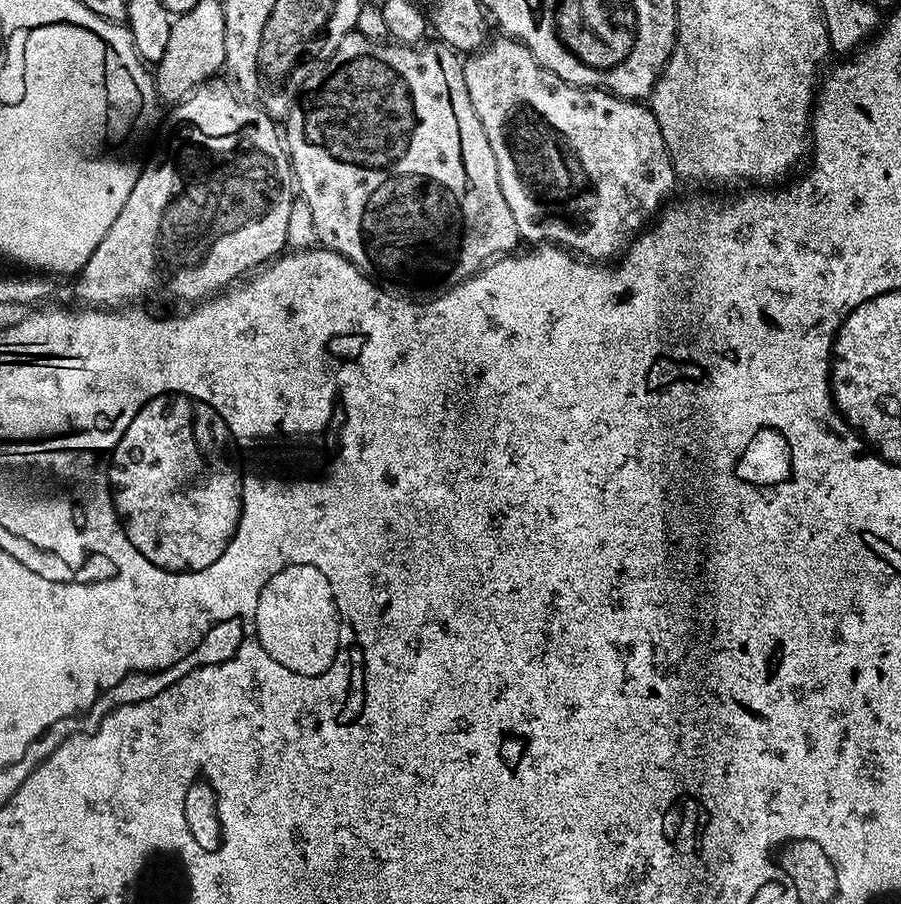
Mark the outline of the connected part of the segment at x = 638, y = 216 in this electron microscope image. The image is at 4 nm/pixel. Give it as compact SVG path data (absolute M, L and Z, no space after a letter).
M500 34L497 40L490 40L483 46L477 47L463 61L466 90L470 94L470 102L474 102L474 114L478 114L482 122L482 130L486 130L490 150L494 150L494 162L498 162L498 182L502 186L502 198L506 198L506 206L510 206L510 214L514 214L514 222L518 226L521 237L525 241L532 240L528 242L547 242L563 246L584 258L608 258L604 256L614 253L620 243L622 246L629 238L635 237L661 211L665 203L664 195L671 190L672 183L677 183L678 180L672 168L672 158L668 155L668 143L662 138L662 130L658 126L655 114L647 103L626 100L602 88L566 83L562 78L558 78L558 74L546 70L538 63L526 45L519 40L513 40L507 34Z

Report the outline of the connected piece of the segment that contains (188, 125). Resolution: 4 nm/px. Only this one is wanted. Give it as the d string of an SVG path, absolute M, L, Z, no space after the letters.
M220 79L205 80L183 100L171 105L172 113L165 118L164 125L160 128L160 141L157 142L152 157L143 161L140 176L134 182L134 190L130 190L130 198L126 198L126 206L122 206L118 218L114 218L114 226L110 226L110 230L106 230L106 234L97 239L96 249L88 255L88 261L75 277L76 296L80 299L77 301L88 306L120 306L125 302L140 302L143 296L152 296L155 292L165 292L166 295L177 296L180 300L200 302L227 289L237 278L285 251L288 244L289 208L294 199L294 177L281 129L277 121L275 124L268 117L266 109L239 100L232 93L233 85L227 79Z

